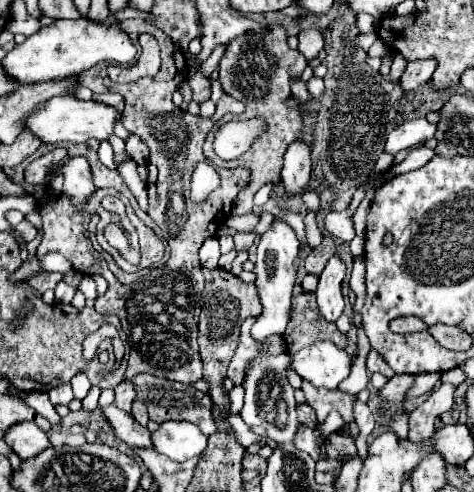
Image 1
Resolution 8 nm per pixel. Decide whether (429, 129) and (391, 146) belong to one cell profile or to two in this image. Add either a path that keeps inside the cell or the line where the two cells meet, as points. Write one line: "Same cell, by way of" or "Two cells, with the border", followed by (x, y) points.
Same cell, by way of (410, 134)

